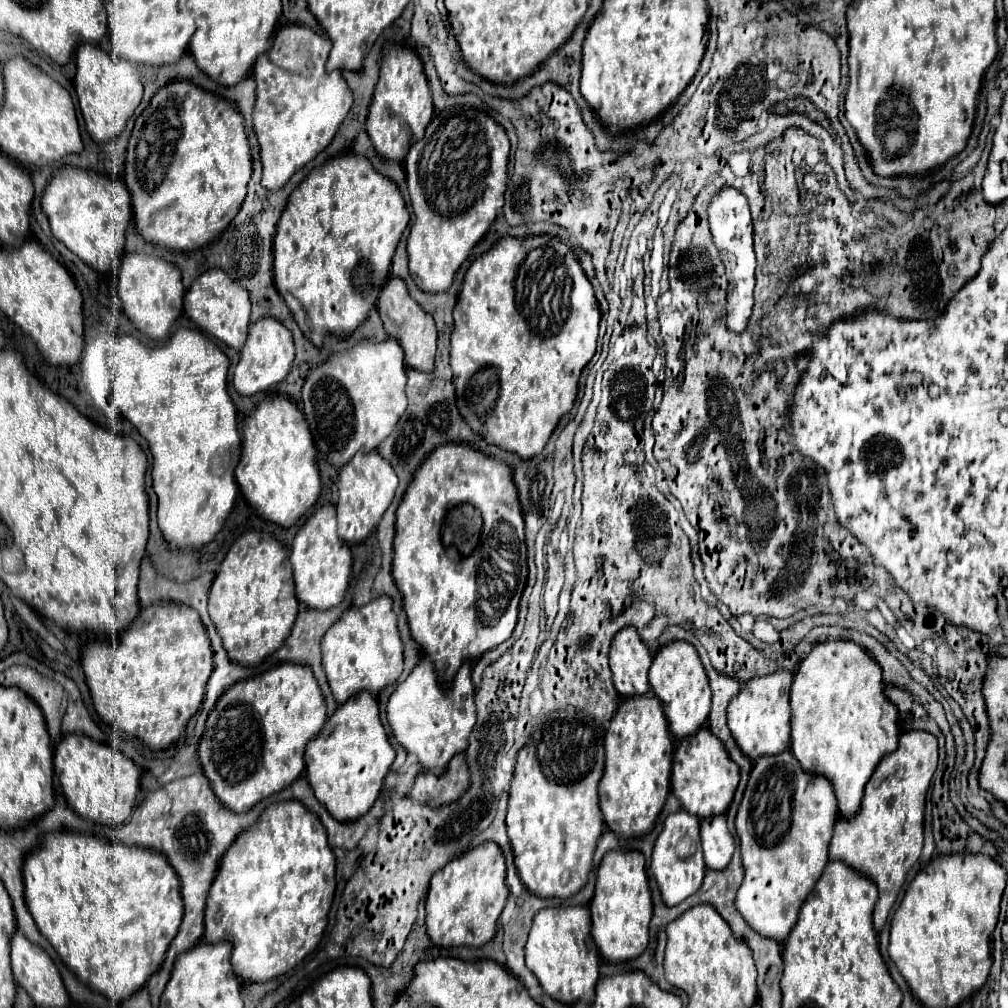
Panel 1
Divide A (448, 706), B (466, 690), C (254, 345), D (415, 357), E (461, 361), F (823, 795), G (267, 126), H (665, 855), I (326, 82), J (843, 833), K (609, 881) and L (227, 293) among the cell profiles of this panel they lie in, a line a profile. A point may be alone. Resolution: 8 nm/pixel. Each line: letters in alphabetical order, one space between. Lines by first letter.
A B
C
D
E
F
G I
H
J
K
L

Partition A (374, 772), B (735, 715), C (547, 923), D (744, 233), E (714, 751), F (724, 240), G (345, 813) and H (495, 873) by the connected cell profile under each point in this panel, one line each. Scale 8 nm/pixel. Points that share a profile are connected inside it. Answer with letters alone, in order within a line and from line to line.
A G
B
C
D F
E
H

